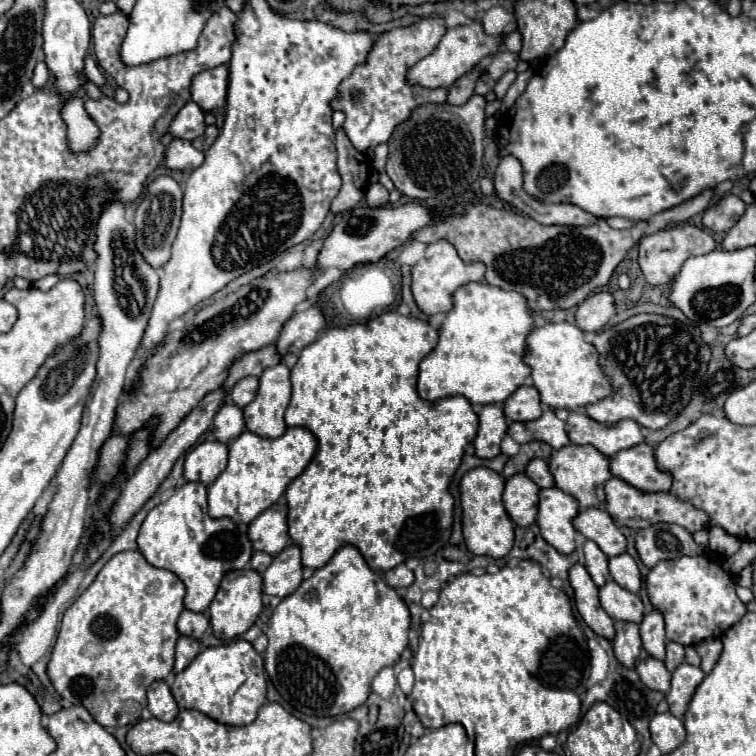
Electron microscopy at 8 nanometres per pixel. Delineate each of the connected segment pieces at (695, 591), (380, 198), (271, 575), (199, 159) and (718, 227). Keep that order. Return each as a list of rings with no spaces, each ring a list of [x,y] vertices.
[[[710,554],[682,556],[678,560],[658,562],[646,576],[646,590],[648,590],[652,606],[664,614],[668,640],[678,642],[682,646],[696,646],[698,642],[706,638],[720,638],[730,626],[734,626],[746,614],[746,604],[736,596],[734,576],[722,568],[722,562],[718,556],[710,556]]]
[[[376,182],[366,190],[366,202],[370,208],[378,208],[378,206],[386,206],[388,204],[388,190]]]
[[[292,542],[278,556],[274,556],[264,576],[264,592],[270,596],[290,596],[302,582],[304,566],[300,560],[300,548]]]
[[[176,138],[166,148],[166,162],[164,162],[164,166],[168,166],[168,168],[192,172],[198,166],[202,166],[202,162],[204,162],[204,152],[196,150],[192,146],[192,142],[188,142],[188,140]]]
[[[726,194],[716,204],[706,208],[702,214],[702,226],[712,232],[728,232],[742,218],[744,210],[746,204],[738,196]]]

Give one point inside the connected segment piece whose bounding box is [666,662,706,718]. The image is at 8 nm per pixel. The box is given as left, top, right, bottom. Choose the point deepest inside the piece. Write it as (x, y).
(685, 680)

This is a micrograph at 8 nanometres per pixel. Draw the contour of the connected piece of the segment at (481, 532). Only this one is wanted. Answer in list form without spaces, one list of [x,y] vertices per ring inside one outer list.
[[[474,468],[464,474],[460,482],[462,498],[462,532],[468,550],[478,556],[490,556],[494,560],[504,558],[514,544],[514,522],[510,520],[502,502],[504,480],[492,468]]]

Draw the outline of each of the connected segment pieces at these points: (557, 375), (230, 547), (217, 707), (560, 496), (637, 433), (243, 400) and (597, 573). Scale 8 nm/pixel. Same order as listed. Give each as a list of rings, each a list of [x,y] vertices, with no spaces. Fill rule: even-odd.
[[[548,322],[538,326],[528,336],[528,356],[526,364],[532,368],[534,386],[540,392],[540,398],[550,408],[576,410],[588,404],[594,404],[610,396],[610,378],[600,366],[598,350],[584,340],[584,332],[570,322]]]
[[[196,480],[196,482],[186,482],[184,486],[180,486],[172,498],[168,498],[166,502],[158,504],[156,508],[150,510],[150,514],[146,516],[140,534],[138,534],[138,548],[144,554],[144,558],[158,568],[166,568],[174,574],[180,576],[180,580],[186,586],[186,598],[184,598],[184,606],[192,612],[204,612],[210,602],[216,596],[216,590],[220,586],[222,576],[228,570],[240,570],[244,566],[248,566],[250,556],[254,554],[252,550],[252,542],[248,538],[248,534],[242,534],[236,526],[234,520],[230,518],[210,518],[208,516],[208,508],[206,508],[206,486]]]
[[[244,638],[224,646],[204,648],[182,672],[176,674],[170,690],[180,708],[198,710],[220,724],[244,726],[256,720],[258,708],[267,702],[264,660]]]
[[[560,488],[540,490],[536,524],[544,540],[562,554],[570,554],[576,548],[576,528],[572,526],[572,520],[578,516],[578,512],[580,506],[574,496],[562,492]]]
[[[572,412],[568,424],[572,426],[572,432],[568,436],[574,444],[592,444],[608,458],[612,458],[620,450],[644,442],[642,426],[634,420],[622,420],[618,424],[600,424],[584,412]]]
[[[246,376],[242,380],[238,380],[230,392],[232,400],[236,406],[244,408],[246,404],[250,404],[256,396],[256,390],[258,390],[258,378],[256,376]]]
[[[586,540],[584,542],[584,556],[586,556],[584,566],[586,566],[588,574],[592,576],[594,584],[596,586],[606,584],[606,580],[610,580],[610,570],[608,570],[606,554],[592,540]]]

